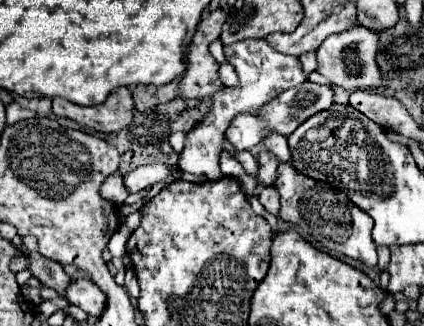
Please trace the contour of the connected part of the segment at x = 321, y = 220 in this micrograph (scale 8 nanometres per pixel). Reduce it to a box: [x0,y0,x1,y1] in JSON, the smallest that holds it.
[274,162,376,266]

